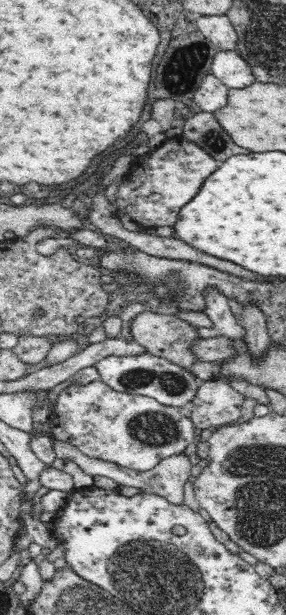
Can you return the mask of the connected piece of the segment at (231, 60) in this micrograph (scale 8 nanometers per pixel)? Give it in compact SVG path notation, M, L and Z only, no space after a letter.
M235 51L217 52L213 58L213 75L228 89L243 89L256 82L247 62Z

